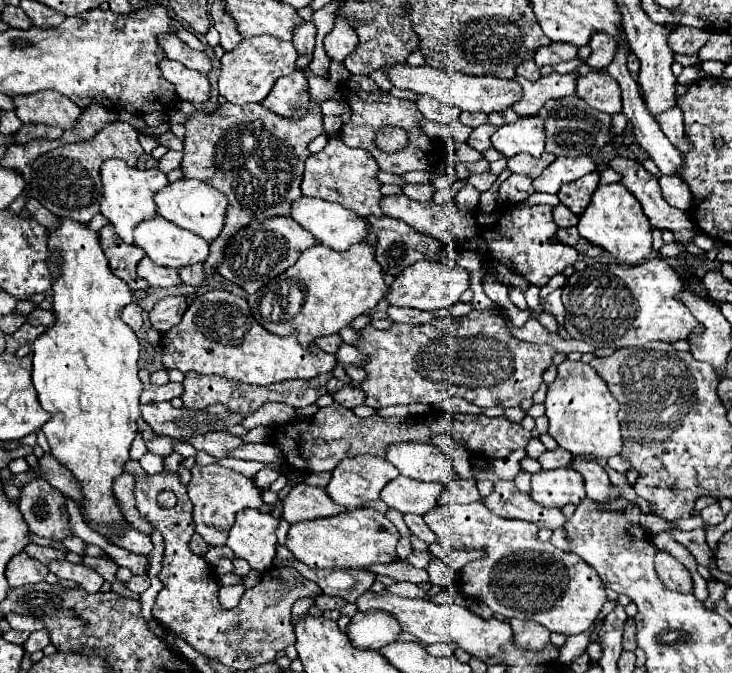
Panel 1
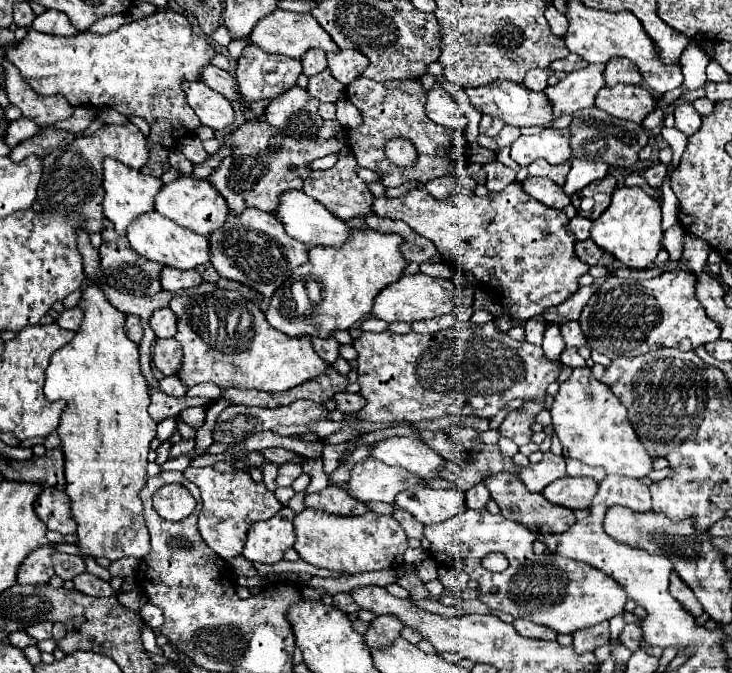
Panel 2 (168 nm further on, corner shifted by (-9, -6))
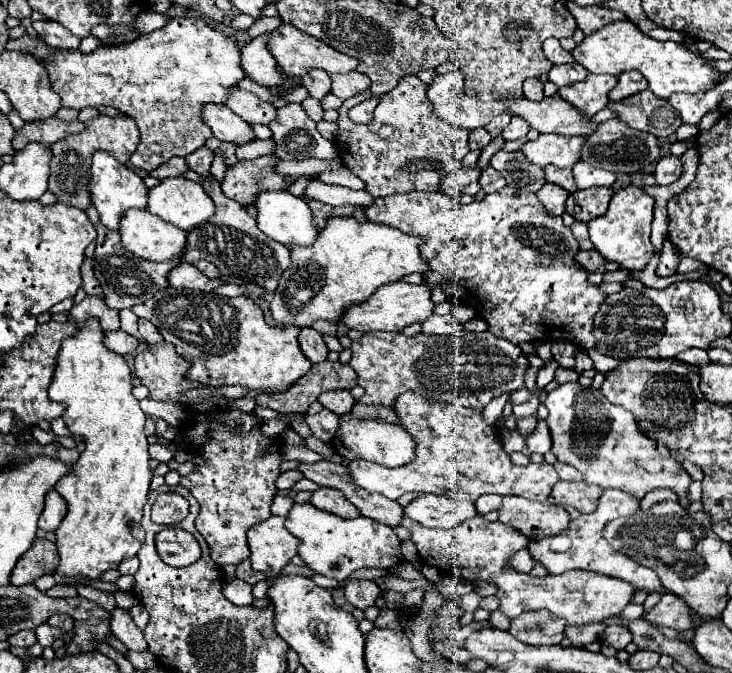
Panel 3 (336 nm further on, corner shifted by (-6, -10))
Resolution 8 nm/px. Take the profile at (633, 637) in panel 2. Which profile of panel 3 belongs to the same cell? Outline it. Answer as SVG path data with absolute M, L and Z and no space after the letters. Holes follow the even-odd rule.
M609 625L609 627L605 627L605 631L601 635L601 643L611 645L615 649L625 649L627 643L631 643L631 633L625 627Z

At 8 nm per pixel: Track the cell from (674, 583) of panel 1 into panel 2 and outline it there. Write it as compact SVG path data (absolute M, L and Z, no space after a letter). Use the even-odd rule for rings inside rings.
M672 571L672 577L670 577L670 593L672 593L672 597L678 599L678 601L684 605L684 609L688 609L694 617L700 617L700 615L704 613L700 601L694 597L692 589L676 575L676 571Z

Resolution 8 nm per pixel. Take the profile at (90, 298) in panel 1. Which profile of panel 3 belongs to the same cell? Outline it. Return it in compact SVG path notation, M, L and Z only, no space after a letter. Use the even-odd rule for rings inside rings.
M89 319L77 335L67 337L61 345L61 353L57 357L55 377L49 387L49 399L65 403L67 409L63 413L63 421L73 435L83 437L85 451L73 465L73 471L61 477L55 485L55 491L67 501L67 515L55 531L55 545L59 553L59 565L53 571L61 581L71 581L79 577L99 579L105 571L117 569L119 563L127 557L135 557L143 545L145 531L141 527L143 507L147 503L149 483L151 483L151 467L147 453L147 437L143 433L145 413L139 407L139 401L131 395L131 369L127 367L121 355L107 351L103 347L103 331L97 319Z

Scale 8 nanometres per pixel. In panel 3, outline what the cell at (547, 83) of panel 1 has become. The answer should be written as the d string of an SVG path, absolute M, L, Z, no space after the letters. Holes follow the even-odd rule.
M589 75L583 83L573 83L559 89L559 95L563 95L563 99L571 105L579 107L579 111L585 111L585 115L593 117L597 111L607 107L607 95L615 85L615 75Z

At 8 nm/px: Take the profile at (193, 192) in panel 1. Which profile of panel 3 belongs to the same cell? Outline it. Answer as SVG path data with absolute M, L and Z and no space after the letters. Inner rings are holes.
M179 175L161 179L159 185L149 189L147 209L163 221L189 231L205 223L213 215L215 205L199 183Z

